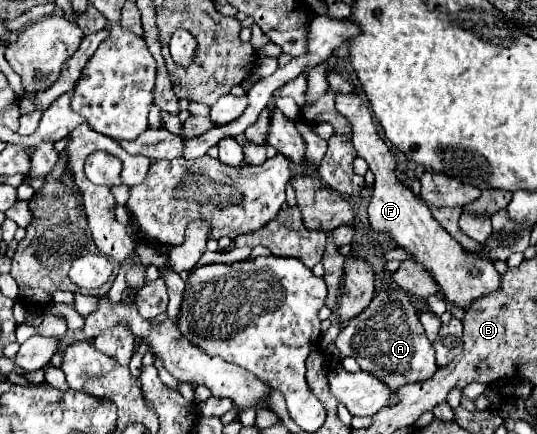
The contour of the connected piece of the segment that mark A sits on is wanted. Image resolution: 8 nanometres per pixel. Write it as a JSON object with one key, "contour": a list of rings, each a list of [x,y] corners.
{"contour":[[[382,283],[382,287],[378,287],[366,311],[362,311],[340,331],[336,347],[342,357],[364,351],[362,357],[354,357],[358,359],[360,367],[372,371],[372,375],[384,379],[384,383],[388,383],[388,387],[394,389],[408,383],[430,379],[438,369],[434,361],[434,347],[426,339],[424,327],[418,319],[418,309],[410,293],[406,293],[400,287],[392,287],[388,283]]]}

